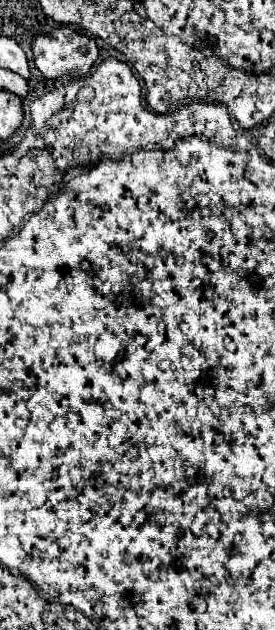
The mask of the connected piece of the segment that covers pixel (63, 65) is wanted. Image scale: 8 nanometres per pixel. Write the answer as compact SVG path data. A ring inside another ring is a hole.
M59 27L59 29L53 29L51 33L47 35L39 35L33 39L31 43L31 49L33 49L33 63L35 67L41 71L43 77L47 79L57 79L61 75L85 75L89 73L91 65L95 63L99 51L97 51L97 45L95 45L95 39L77 31L75 27Z

